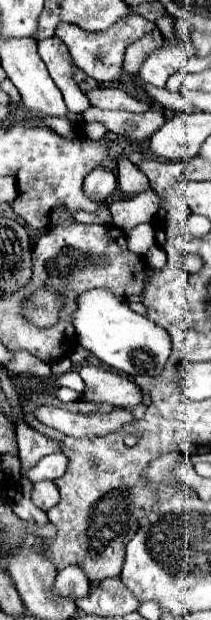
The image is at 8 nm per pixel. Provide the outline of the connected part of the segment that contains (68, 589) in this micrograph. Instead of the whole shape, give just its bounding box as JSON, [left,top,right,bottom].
[54,565,90,597]

